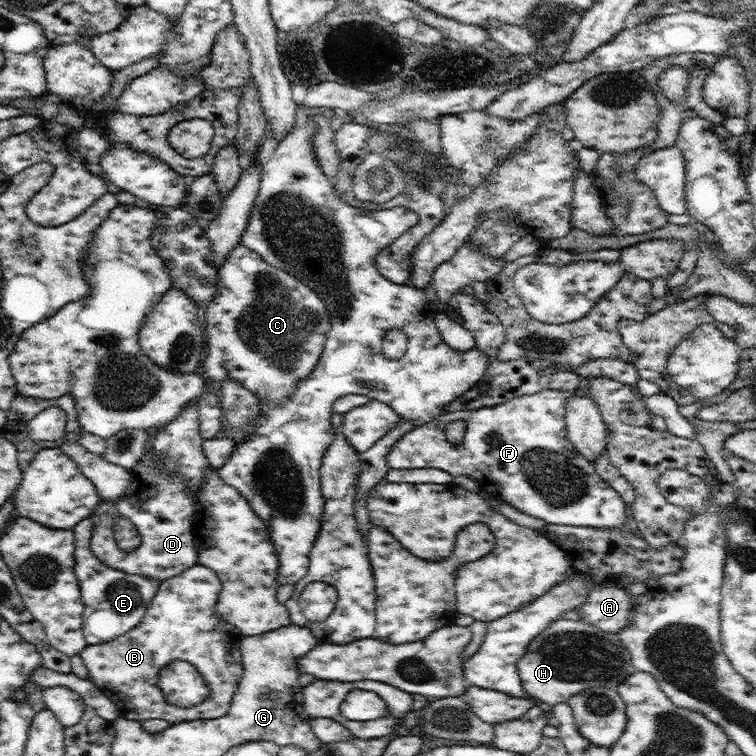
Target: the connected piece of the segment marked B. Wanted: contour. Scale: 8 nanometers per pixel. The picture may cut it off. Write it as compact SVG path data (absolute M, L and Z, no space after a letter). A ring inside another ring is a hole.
M200 563L182 571L178 576L168 578L159 585L158 591L148 611L136 627L125 635L120 635L110 642L86 645L79 656L88 669L90 680L100 688L104 696L113 700L119 708L119 716L132 721L164 719L171 725L194 720L221 718L229 713L229 708L240 678L244 672L241 656L241 640L244 634L234 624L225 622L216 615L216 602L221 592L221 581L210 568ZM174 659L182 659L192 663L203 676L210 689L210 695L200 704L181 708L169 703L158 686L158 671Z

